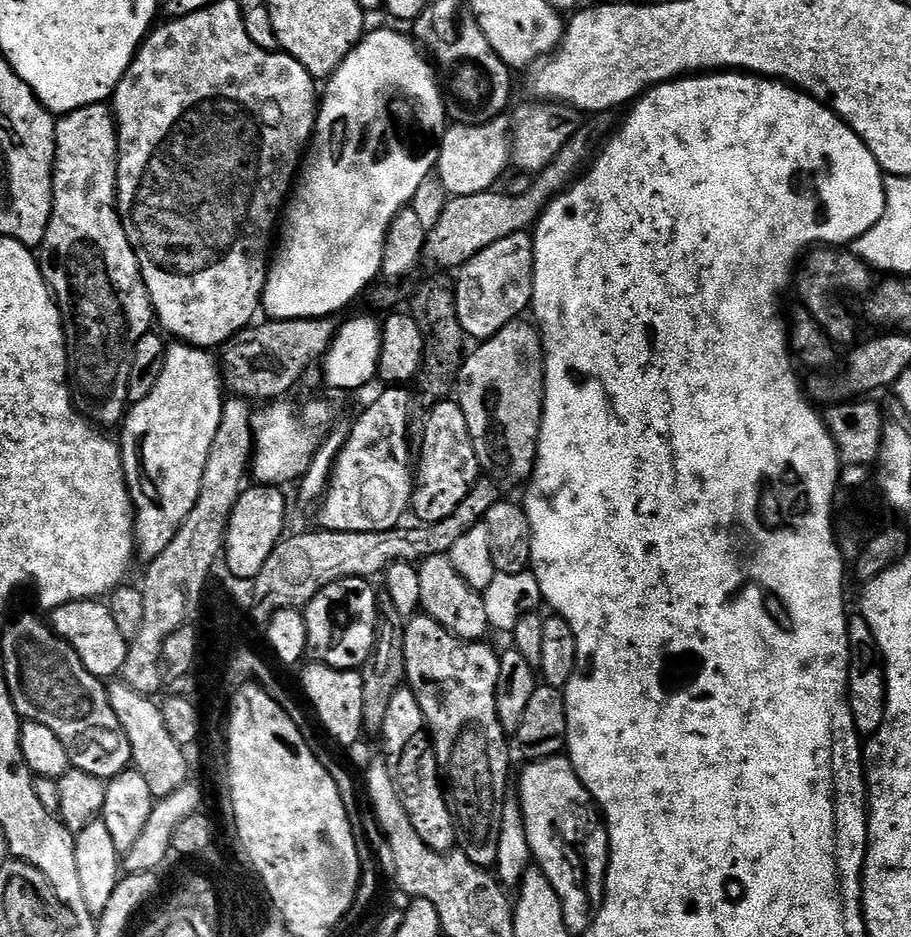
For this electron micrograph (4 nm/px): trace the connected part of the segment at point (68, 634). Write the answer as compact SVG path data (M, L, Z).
M103 599L71 600L51 609L50 623L64 640L70 642L82 658L82 662L98 677L119 677L126 666L130 641L119 629L111 607Z

